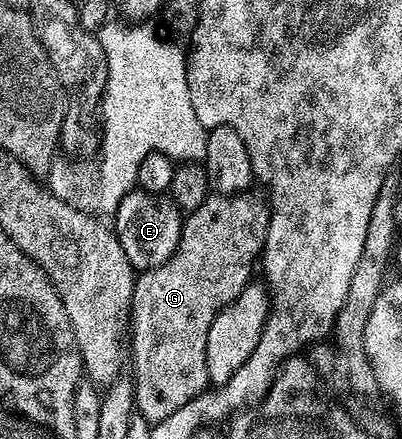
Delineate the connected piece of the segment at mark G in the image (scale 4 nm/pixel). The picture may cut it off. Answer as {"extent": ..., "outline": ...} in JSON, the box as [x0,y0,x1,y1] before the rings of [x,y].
{"extent":[129,191,271,423],"outline":[[[248,191],[246,193],[212,192],[205,199],[205,203],[201,203],[201,207],[197,207],[197,211],[186,214],[183,230],[179,236],[179,242],[171,258],[165,263],[161,263],[161,267],[142,270],[135,278],[129,308],[129,373],[135,382],[135,407],[138,416],[144,417],[146,421],[154,423],[161,419],[169,419],[169,415],[173,415],[173,411],[179,410],[180,407],[185,407],[185,403],[189,403],[189,399],[201,395],[203,390],[208,388],[209,371],[207,370],[207,360],[205,359],[205,347],[209,339],[209,327],[213,327],[213,319],[217,319],[219,312],[229,303],[233,303],[233,299],[237,299],[237,295],[241,295],[243,288],[252,280],[251,268],[253,268],[254,265],[256,268],[257,262],[260,260],[263,252],[263,245],[267,242],[269,219],[271,218],[271,202],[262,192],[259,192],[260,194],[255,192],[256,191]]]}

